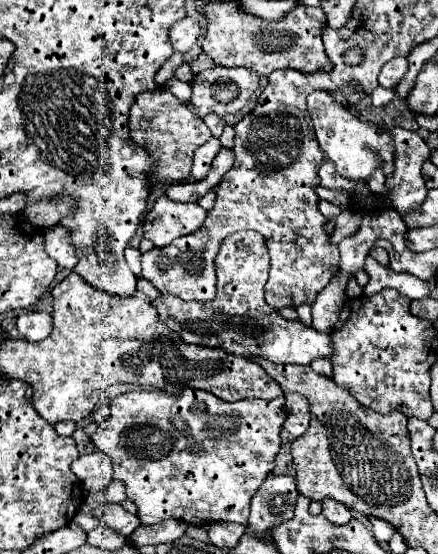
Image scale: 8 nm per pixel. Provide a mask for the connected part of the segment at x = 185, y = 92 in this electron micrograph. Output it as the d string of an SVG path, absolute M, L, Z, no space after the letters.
M178 78L168 80L168 82L164 84L164 88L166 88L166 90L170 90L170 92L172 92L176 98L182 98L186 104L190 102L190 96L192 96L192 86L188 86L188 84L180 82Z

